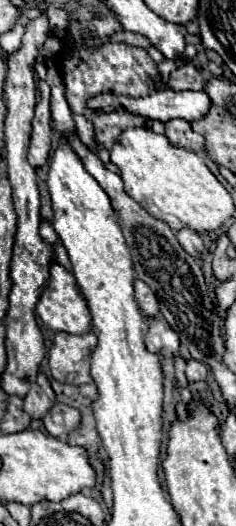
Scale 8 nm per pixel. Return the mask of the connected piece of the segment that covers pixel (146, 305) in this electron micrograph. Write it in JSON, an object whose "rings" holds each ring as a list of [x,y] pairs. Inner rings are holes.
{"rings":[[[135,280],[135,302],[145,318],[153,318],[159,312],[159,304],[155,294],[151,294],[151,288],[145,282]]]}

